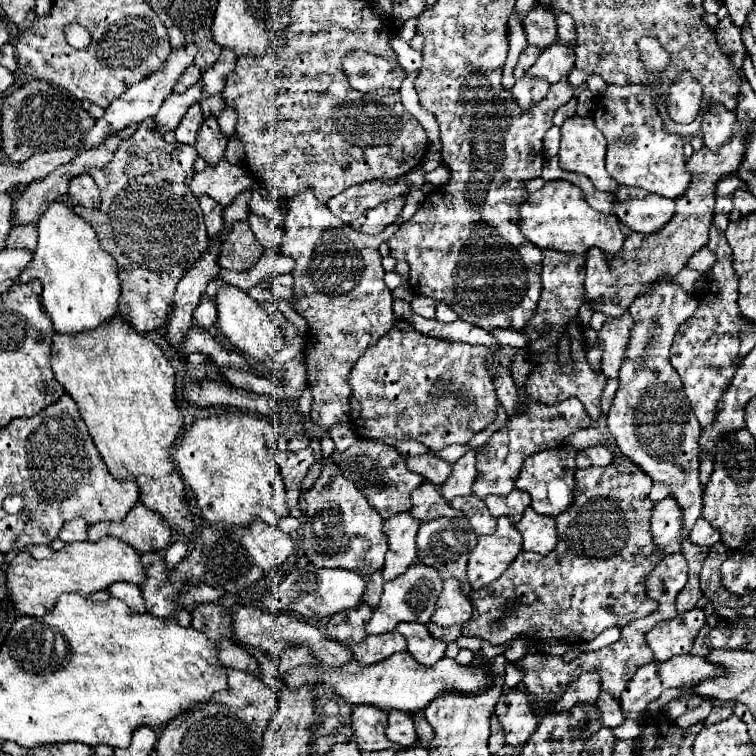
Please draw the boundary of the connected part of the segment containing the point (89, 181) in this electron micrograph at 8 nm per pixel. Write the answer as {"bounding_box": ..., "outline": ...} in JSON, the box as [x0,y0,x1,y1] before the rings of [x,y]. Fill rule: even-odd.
{"bounding_box":[69,174,99,208],"outline":[[[89,174],[85,176],[73,176],[75,180],[69,182],[69,194],[79,200],[81,206],[97,208],[99,206],[99,188],[95,186],[93,178]]]}

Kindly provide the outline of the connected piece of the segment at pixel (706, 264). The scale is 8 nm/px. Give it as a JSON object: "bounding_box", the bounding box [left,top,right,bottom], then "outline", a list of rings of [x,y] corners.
{"bounding_box":[687,248,715,272],"outline":[[[701,248],[699,252],[695,252],[689,262],[687,262],[687,268],[689,270],[699,270],[699,272],[705,272],[705,268],[711,268],[715,262],[715,254],[709,252],[707,248]]]}

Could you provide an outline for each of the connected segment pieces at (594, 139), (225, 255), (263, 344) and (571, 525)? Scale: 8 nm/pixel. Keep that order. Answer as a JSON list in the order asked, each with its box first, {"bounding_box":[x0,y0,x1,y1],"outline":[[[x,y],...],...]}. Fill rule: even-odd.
[{"bounding_box":[559,116,617,192],"outline":[[[573,116],[567,118],[561,126],[561,150],[559,150],[559,164],[563,170],[579,172],[591,178],[593,186],[601,192],[613,192],[617,188],[617,182],[607,174],[605,170],[605,138],[601,130],[593,124],[591,118]]]},{"bounding_box":[219,222,263,272],"outline":[[[235,222],[227,240],[223,242],[219,264],[233,272],[249,270],[263,254],[261,242],[255,238],[247,222]]]},{"bounding_box":[217,284,283,362],"outline":[[[223,284],[217,290],[217,314],[219,314],[219,326],[227,340],[237,346],[243,354],[253,358],[255,362],[263,362],[267,356],[275,356],[283,348],[283,330],[271,320],[269,312],[263,308],[261,302],[249,296],[249,292],[233,286],[233,284]]]},{"bounding_box":[463,456,661,646],"outline":[[[617,456],[613,458],[611,466],[589,466],[585,470],[577,470],[573,504],[557,516],[559,542],[555,550],[545,556],[535,552],[519,552],[517,558],[509,564],[507,572],[503,572],[497,582],[473,592],[473,618],[463,624],[463,636],[477,636],[495,646],[505,644],[517,634],[525,634],[537,642],[553,638],[573,644],[593,640],[605,628],[623,628],[629,622],[655,612],[657,602],[645,594],[643,586],[643,580],[661,558],[649,530],[649,518],[653,508],[653,502],[649,500],[651,484],[653,480],[641,468],[637,468],[627,458],[617,460]],[[515,598],[521,598],[523,604],[513,614],[503,614],[501,604],[505,604],[507,600],[515,602]],[[497,618],[503,618],[501,626],[493,626]]]}]

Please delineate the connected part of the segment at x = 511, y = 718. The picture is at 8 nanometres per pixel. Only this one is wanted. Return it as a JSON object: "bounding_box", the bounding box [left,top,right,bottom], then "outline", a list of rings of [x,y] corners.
{"bounding_box":[495,690,537,746],"outline":[[[509,690],[507,694],[503,692],[495,704],[495,714],[503,728],[507,744],[519,746],[527,742],[531,732],[537,728],[533,708],[529,706],[529,700],[521,690]]]}

